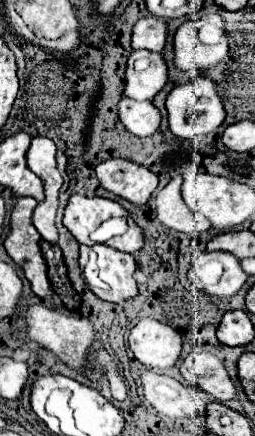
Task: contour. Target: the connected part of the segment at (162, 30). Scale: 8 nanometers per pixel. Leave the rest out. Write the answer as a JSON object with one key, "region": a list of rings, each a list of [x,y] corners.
{"region":[[[143,17],[133,27],[133,49],[147,49],[147,51],[163,51],[167,39],[167,25],[163,19],[157,17]]]}

